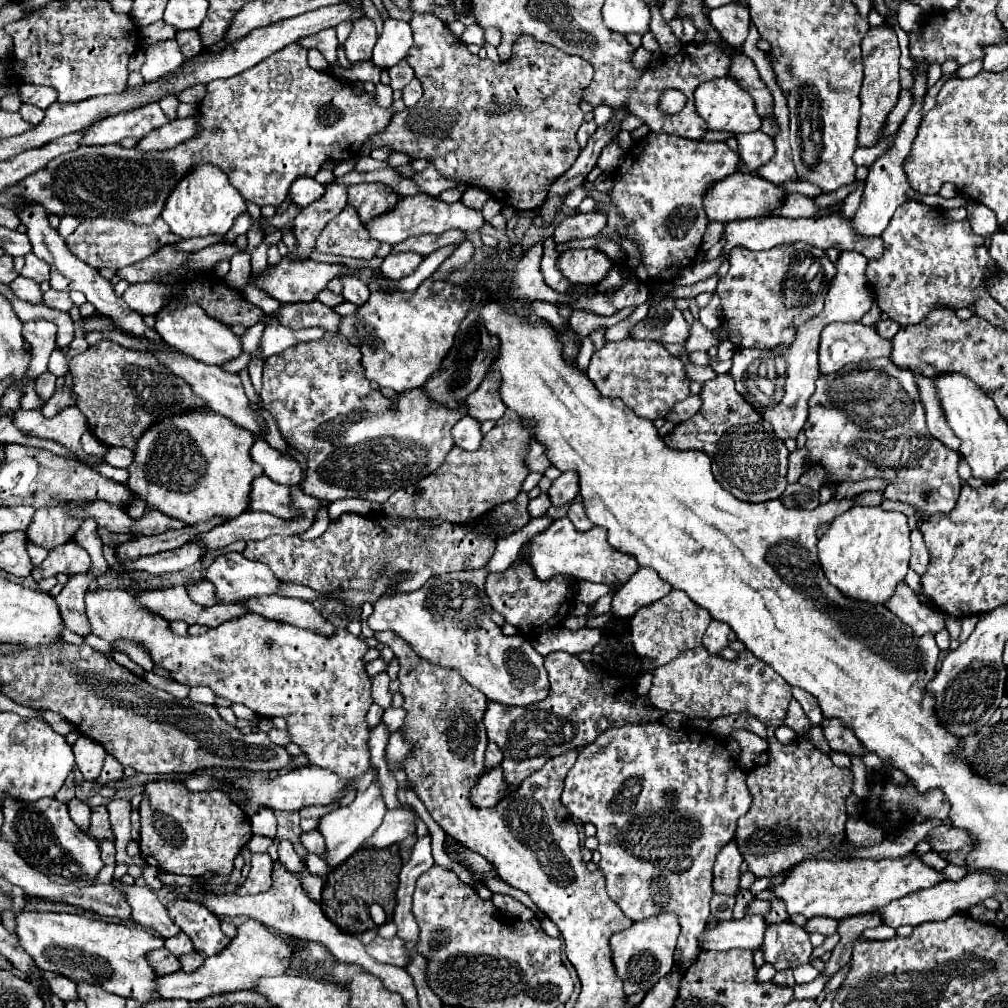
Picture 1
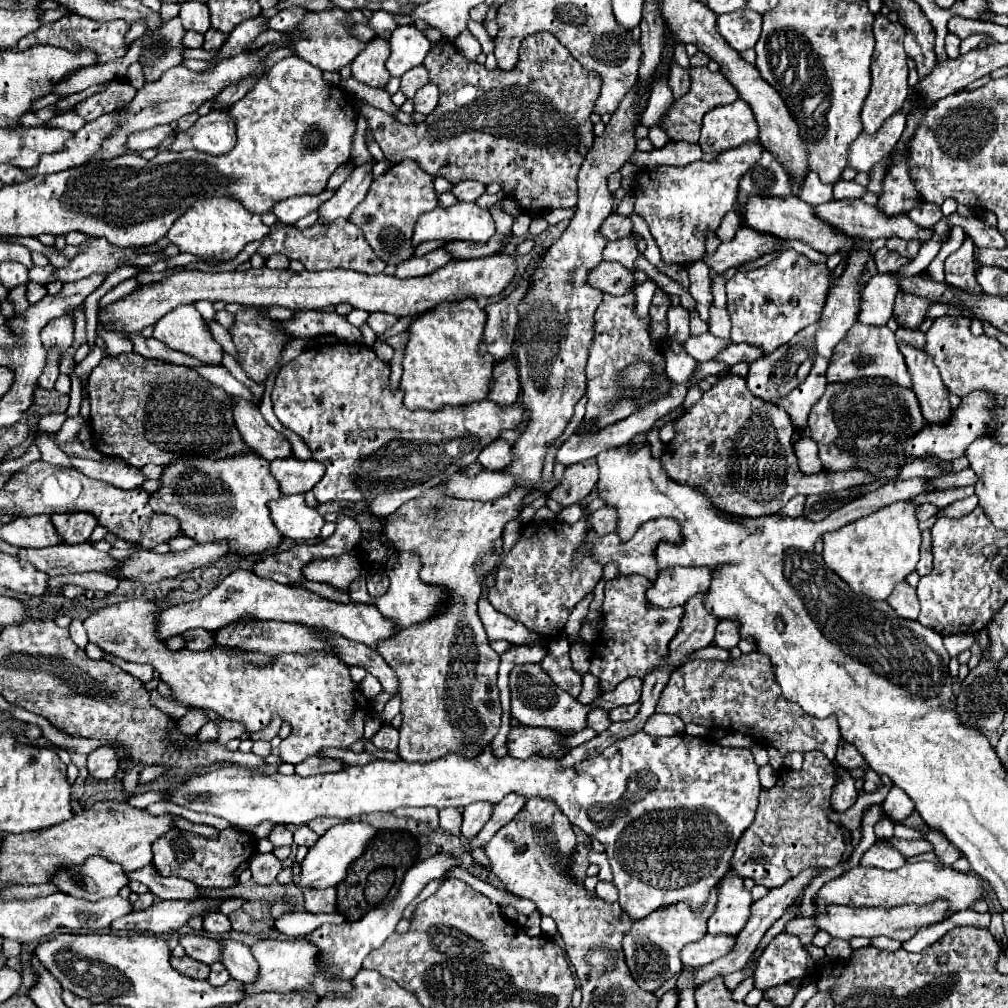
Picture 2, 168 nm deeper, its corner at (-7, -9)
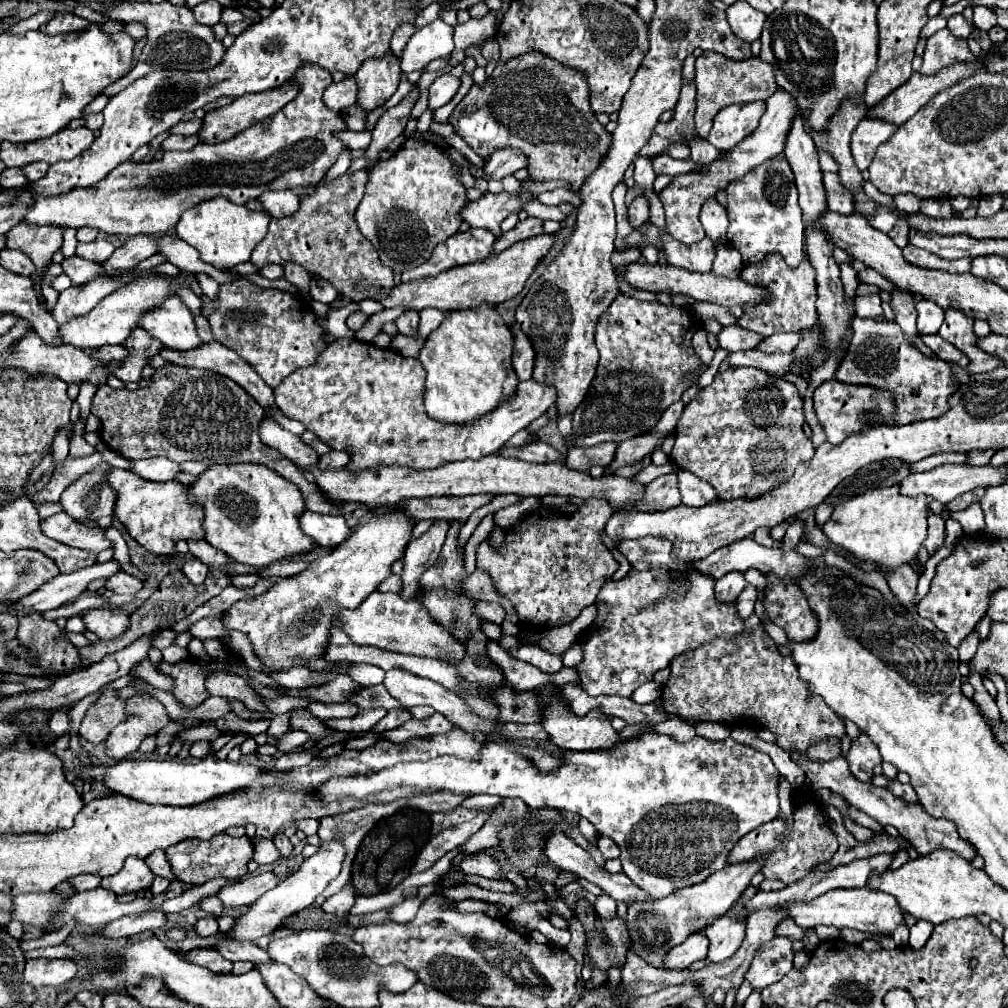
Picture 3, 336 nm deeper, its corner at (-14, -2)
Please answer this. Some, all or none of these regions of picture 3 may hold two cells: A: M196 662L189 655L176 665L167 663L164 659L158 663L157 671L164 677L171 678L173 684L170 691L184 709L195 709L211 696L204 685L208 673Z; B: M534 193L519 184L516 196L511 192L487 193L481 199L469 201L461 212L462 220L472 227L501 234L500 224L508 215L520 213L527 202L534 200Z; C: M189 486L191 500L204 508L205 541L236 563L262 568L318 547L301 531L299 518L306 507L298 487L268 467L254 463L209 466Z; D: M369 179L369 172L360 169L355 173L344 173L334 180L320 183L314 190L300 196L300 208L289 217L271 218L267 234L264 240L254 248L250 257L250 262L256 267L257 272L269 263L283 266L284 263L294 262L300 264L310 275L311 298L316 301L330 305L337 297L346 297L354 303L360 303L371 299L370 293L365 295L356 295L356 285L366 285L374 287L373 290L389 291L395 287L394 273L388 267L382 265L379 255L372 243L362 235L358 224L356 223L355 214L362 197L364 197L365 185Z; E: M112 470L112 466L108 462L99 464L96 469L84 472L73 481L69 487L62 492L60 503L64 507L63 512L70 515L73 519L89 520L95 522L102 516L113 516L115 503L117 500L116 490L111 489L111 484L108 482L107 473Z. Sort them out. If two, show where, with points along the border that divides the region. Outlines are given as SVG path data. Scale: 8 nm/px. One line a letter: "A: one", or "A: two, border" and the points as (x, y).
A: one
B: one
C: one
D: two, border (312, 276), (327, 280), (339, 294)
E: one

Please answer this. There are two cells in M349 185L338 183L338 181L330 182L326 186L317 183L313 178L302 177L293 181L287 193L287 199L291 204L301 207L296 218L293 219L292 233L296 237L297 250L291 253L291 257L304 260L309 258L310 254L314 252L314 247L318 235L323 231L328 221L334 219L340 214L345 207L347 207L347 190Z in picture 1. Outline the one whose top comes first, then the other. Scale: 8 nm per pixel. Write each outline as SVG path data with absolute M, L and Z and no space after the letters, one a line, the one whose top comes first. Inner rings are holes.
M302 177L293 181L287 193L287 199L291 201L291 204L304 208L320 199L323 193L325 193L325 186L317 183L313 178Z
M330 182L320 199L300 209L293 219L292 233L296 237L297 250L291 253L291 257L304 260L314 252L316 239L328 221L347 207L348 188L349 185L344 183Z

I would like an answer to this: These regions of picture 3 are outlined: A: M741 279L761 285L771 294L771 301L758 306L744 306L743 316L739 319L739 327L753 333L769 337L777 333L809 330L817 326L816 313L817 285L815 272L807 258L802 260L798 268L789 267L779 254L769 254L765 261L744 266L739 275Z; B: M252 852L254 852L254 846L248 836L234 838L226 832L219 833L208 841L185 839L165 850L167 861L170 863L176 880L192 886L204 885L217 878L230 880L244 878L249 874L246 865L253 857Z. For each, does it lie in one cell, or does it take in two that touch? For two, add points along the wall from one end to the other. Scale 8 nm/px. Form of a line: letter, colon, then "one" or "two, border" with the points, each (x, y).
A: one
B: one

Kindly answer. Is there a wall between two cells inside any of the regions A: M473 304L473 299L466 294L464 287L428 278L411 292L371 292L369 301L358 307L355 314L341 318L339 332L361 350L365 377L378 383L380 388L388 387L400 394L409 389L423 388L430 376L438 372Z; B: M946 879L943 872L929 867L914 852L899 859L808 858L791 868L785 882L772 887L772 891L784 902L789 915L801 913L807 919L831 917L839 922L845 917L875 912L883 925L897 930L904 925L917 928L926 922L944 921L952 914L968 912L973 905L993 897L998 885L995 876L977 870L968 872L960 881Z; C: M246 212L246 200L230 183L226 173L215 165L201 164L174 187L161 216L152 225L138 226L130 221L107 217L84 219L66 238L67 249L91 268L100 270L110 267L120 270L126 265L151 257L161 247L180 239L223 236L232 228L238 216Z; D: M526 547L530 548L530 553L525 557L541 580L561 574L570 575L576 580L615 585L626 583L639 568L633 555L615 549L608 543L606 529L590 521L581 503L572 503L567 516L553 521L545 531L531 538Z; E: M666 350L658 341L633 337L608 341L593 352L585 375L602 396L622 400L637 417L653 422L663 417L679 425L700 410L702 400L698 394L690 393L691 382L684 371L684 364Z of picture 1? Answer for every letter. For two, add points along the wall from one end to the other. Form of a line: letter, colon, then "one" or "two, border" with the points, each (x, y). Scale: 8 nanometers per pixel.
A: one
B: two, border (945, 880), (937, 882), (932, 886), (907, 892), (903, 896), (879, 906), (875, 911)
C: two, border (161, 215), (161, 219), (168, 228), (180, 238)
D: two, border (567, 516), (578, 530), (587, 530), (595, 526)
E: two, border (691, 394), (675, 403), (663, 417)

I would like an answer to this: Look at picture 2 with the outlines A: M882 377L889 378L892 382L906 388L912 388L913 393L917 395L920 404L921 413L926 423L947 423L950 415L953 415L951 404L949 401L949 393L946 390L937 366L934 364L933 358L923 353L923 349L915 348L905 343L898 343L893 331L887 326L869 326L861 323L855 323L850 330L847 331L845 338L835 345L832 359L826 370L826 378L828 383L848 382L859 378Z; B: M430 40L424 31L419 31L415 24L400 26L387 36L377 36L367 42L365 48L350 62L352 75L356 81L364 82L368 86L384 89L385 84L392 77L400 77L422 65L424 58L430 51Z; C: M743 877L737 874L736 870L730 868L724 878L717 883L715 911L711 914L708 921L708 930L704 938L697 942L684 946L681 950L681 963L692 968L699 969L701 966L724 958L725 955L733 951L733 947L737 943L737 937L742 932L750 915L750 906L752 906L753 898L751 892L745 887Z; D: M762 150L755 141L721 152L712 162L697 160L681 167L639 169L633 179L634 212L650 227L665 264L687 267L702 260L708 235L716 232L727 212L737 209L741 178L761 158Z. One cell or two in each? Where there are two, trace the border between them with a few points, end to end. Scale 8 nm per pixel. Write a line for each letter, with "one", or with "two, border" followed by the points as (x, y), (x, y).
A: two, border (898, 343), (898, 350), (904, 358), (912, 387)
B: two, border (388, 38), (389, 55), (384, 62), (384, 66), (392, 76)
C: two, border (708, 934), (729, 933), (736, 937)
D: one

